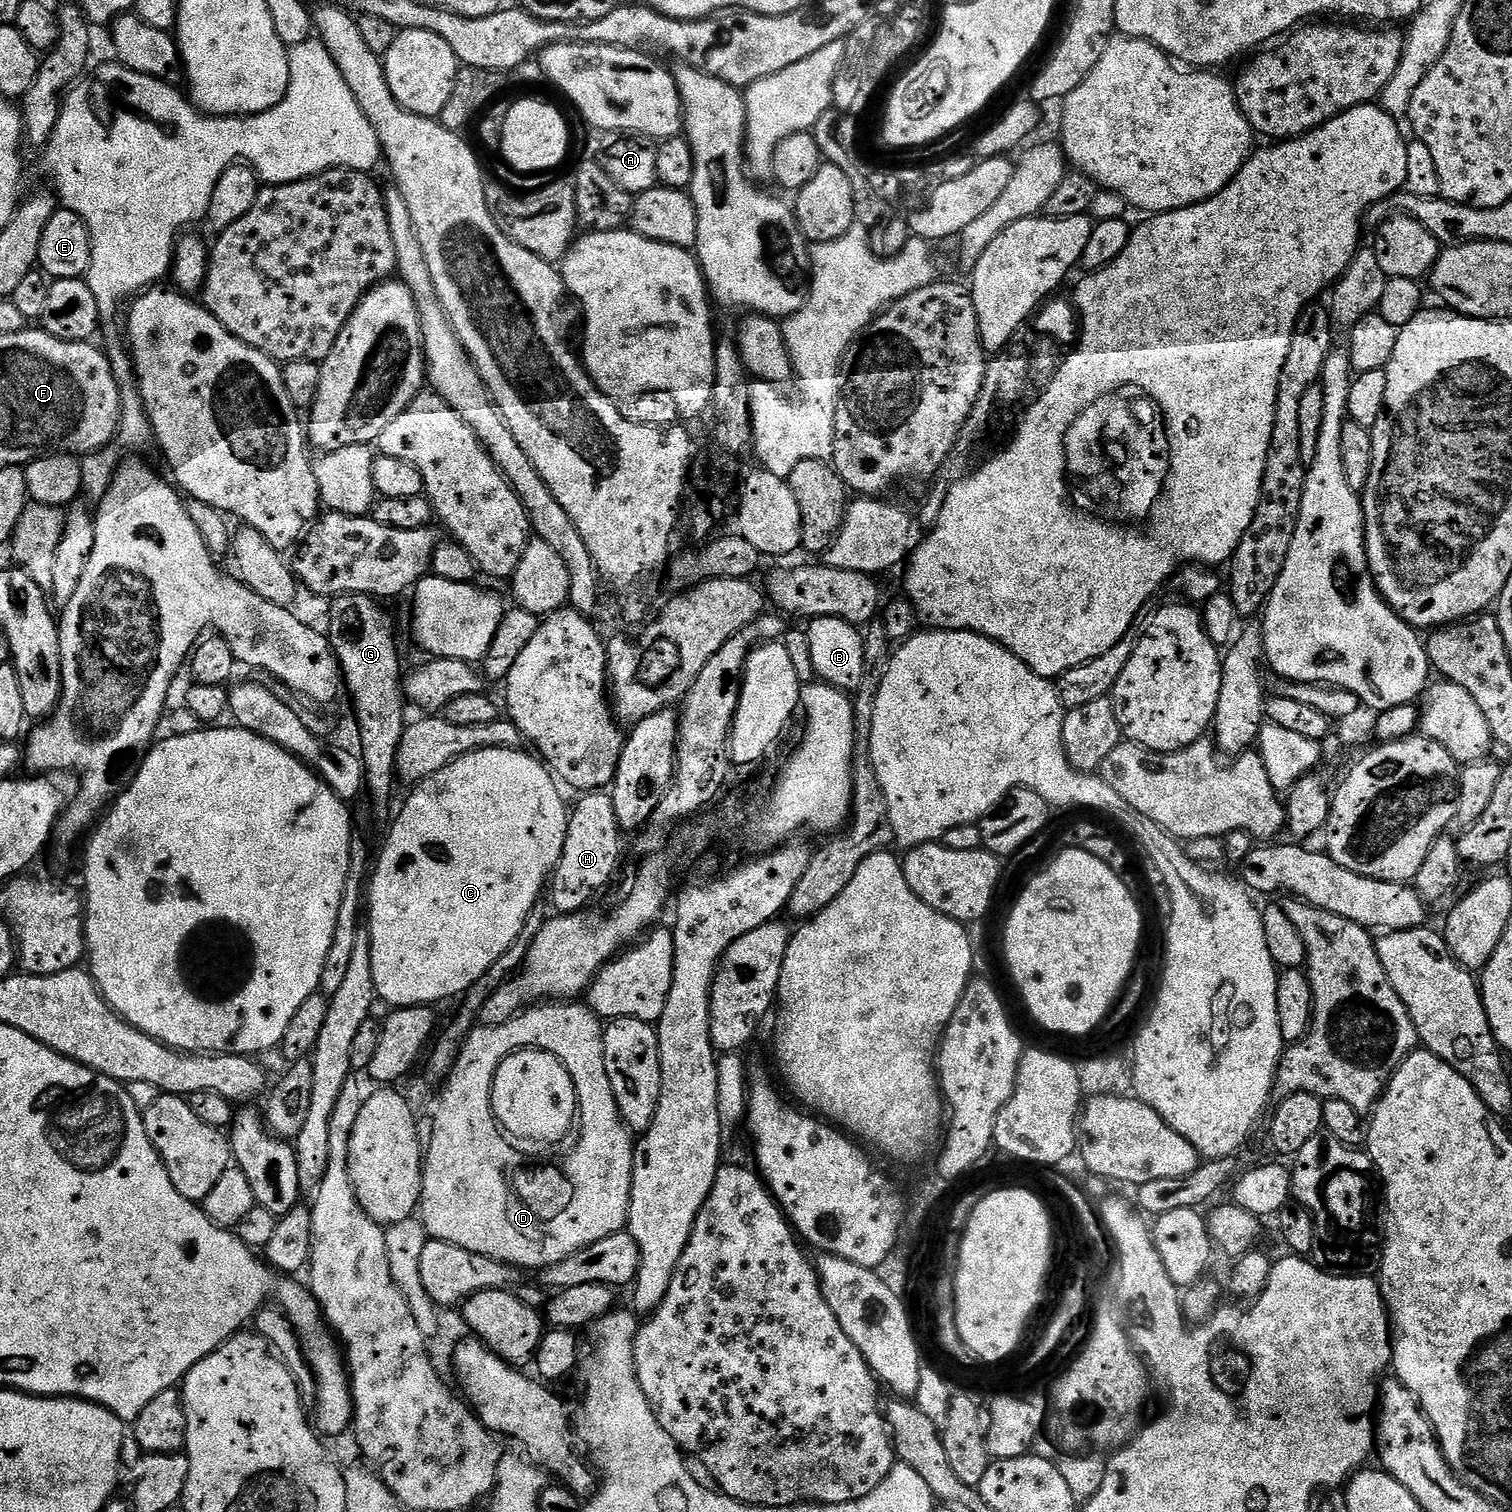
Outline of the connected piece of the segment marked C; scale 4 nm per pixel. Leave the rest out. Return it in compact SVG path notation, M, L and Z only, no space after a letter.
M480 748L476 752L471 752L454 762L450 762L445 768L435 772L429 780L422 781L409 791L412 793L409 794L408 801L401 806L400 813L397 814L396 821L393 822L392 829L389 830L388 837L384 840L384 853L381 854L380 861L377 864L375 861L374 867L370 872L370 883L366 888L366 931L372 939L370 958L374 962L374 986L376 987L377 997L384 999L393 1009L436 1006L439 1000L448 1000L451 996L456 996L456 998L463 997L464 993L474 986L474 982L478 982L478 978L482 978L482 974L486 974L486 970L490 970L490 966L494 966L494 962L498 962L501 954L506 954L506 950L510 950L514 938L518 938L518 934L522 934L522 926L526 926L526 918L530 914L530 910L534 910L534 906L541 903L542 896L540 896L540 891L543 888L545 891L552 873L556 870L558 858L562 858L562 846L566 842L570 808L567 803L564 805L564 796L556 787L558 787L556 777L552 775L551 771L535 755L529 754L527 756L524 750L520 748Z

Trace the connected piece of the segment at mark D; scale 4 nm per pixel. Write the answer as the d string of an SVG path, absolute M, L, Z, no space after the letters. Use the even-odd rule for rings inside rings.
M545 1002L525 1008L520 1015L502 1026L473 1027L464 1045L460 1047L460 1057L456 1059L456 1064L443 1085L444 1093L441 1094L440 1105L436 1108L436 1121L433 1122L430 1117L421 1115L415 1126L419 1150L424 1153L418 1219L431 1239L462 1246L462 1250L470 1250L474 1254L494 1258L498 1262L521 1270L539 1269L538 1271L542 1272L556 1267L569 1256L581 1252L594 1242L602 1241L610 1234L625 1231L634 1170L634 1136L620 1116L620 1107L614 1098L614 1090L610 1090L610 1078L606 1078L604 1030L605 1025L601 1018L584 1002ZM504 1084L512 1088L512 1096L516 1099L516 1104L509 1106L508 1120L496 1120L496 1116L503 1114L504 1108L500 1104L492 1105L492 1092L502 1091ZM504 1132L516 1132L516 1148L504 1137Z

